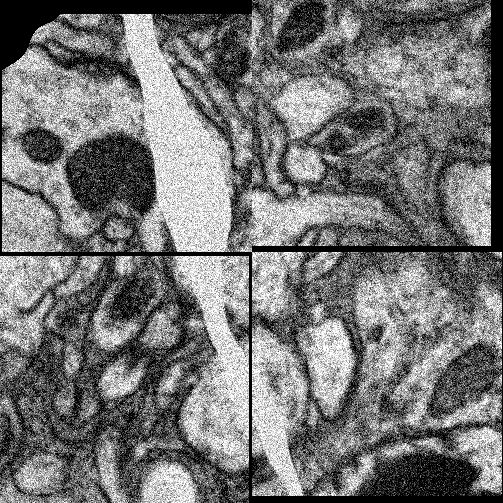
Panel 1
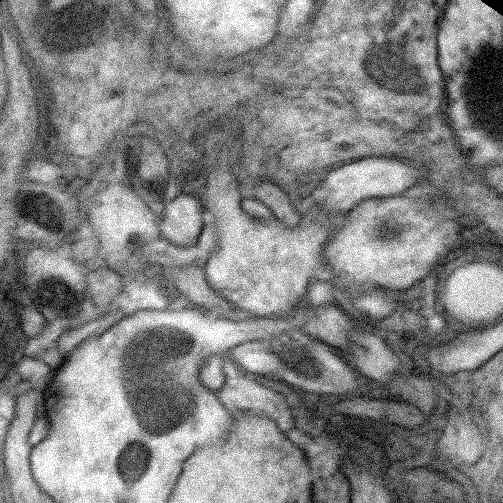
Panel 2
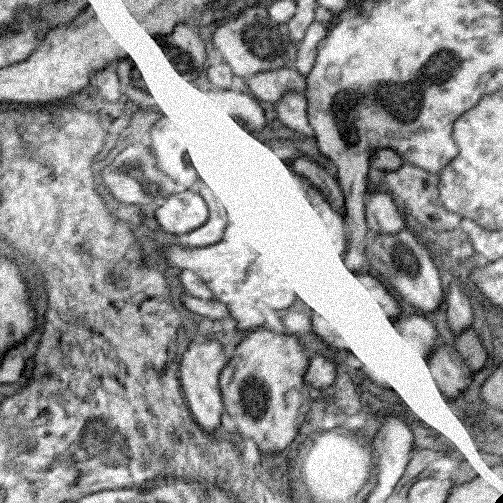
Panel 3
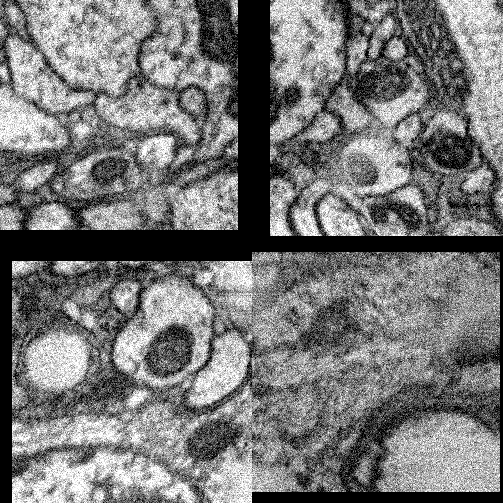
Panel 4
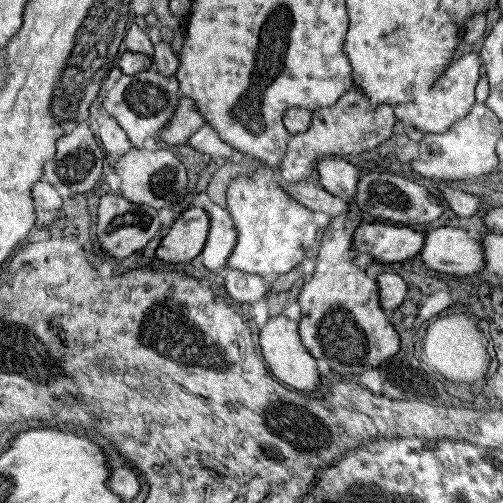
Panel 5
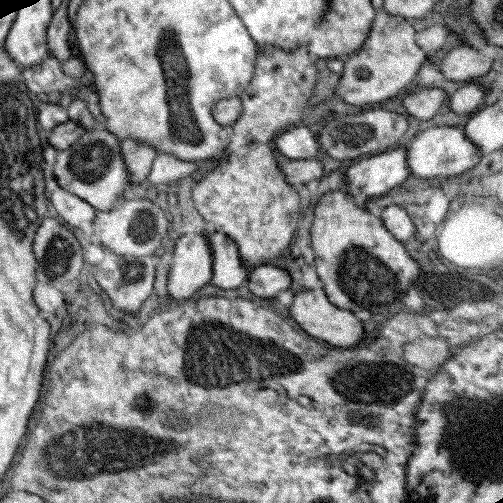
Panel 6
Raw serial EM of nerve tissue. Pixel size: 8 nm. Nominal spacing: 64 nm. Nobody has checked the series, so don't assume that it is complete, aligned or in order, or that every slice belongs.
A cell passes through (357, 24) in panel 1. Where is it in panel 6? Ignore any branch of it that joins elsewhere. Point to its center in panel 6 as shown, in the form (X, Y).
(48, 300)

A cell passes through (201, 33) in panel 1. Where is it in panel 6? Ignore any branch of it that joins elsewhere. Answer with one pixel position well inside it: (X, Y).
(66, 135)

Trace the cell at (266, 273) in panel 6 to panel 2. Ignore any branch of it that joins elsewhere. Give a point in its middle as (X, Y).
(257, 209)

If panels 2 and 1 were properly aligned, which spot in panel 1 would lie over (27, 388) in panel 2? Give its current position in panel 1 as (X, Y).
(106, 43)

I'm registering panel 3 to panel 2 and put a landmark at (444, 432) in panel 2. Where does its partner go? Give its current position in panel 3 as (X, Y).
(489, 379)

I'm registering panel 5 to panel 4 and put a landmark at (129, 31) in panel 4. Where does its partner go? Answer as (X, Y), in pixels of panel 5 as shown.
(359, 53)

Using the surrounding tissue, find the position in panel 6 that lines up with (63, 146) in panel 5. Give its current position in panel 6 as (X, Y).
(35, 248)

